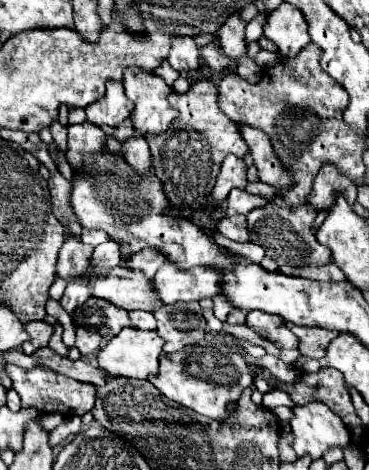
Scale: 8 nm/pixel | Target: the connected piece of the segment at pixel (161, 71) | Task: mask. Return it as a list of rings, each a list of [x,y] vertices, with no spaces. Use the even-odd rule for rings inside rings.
[[[165,60],[165,62],[161,62],[161,66],[157,66],[157,70],[153,70],[153,74],[161,76],[169,86],[173,86],[173,82],[179,78],[179,72],[177,72],[177,70],[173,70],[173,68],[169,66],[169,62],[167,62],[167,60]]]

